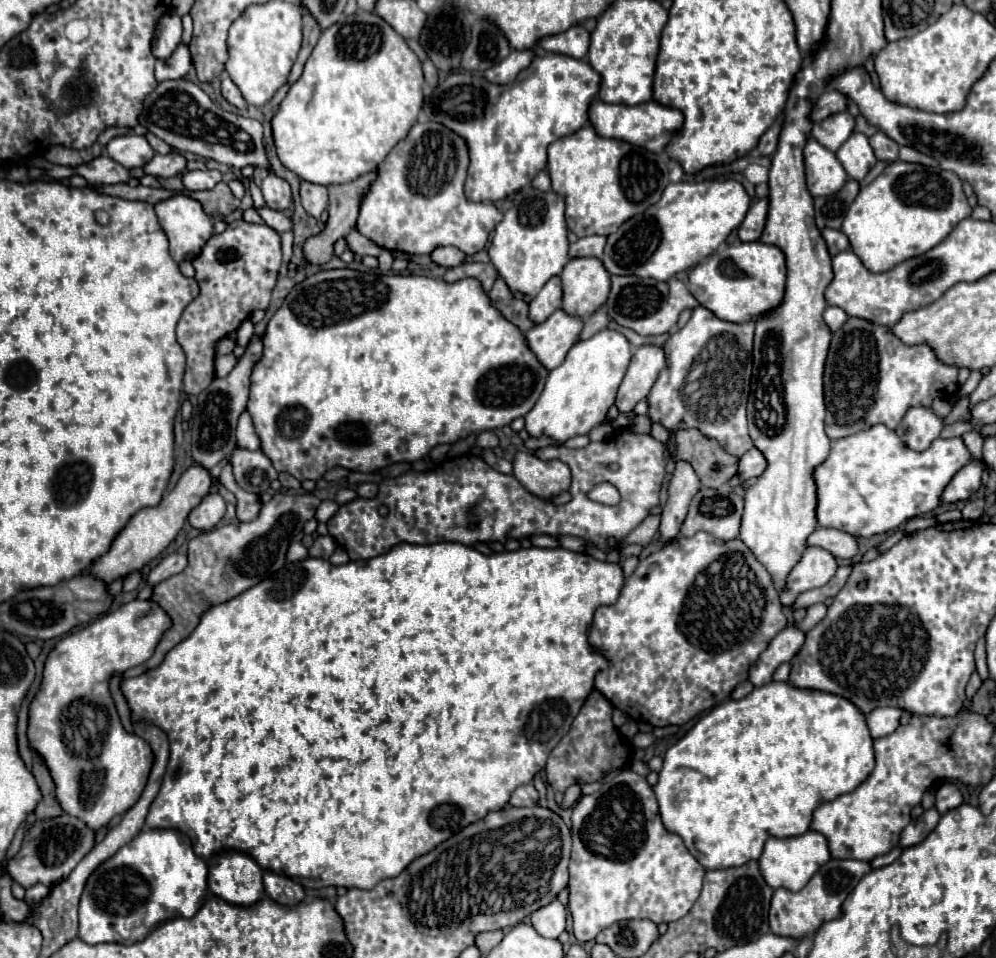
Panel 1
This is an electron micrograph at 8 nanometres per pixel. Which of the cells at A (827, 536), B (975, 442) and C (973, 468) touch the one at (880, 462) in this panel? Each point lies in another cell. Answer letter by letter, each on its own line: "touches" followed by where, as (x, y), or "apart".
A: touches (838, 530)
B: touches (966, 448)
C: touches (952, 478)

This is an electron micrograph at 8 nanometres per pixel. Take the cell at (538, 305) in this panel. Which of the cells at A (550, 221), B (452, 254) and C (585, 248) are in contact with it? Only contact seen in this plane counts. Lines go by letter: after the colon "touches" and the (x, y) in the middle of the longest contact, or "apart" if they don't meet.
A: touches (544, 285)
B: apart
C: apart

